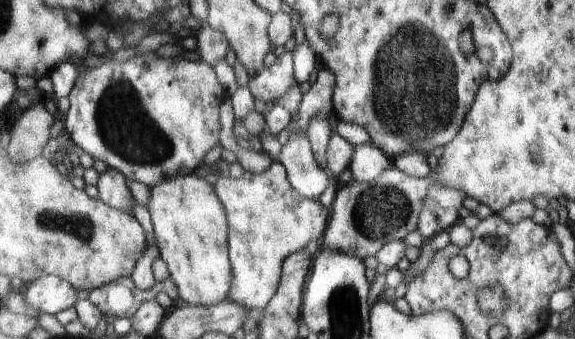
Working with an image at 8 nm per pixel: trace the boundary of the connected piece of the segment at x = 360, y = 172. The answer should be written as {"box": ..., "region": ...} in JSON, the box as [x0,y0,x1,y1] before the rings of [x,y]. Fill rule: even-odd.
{"box":[349,143,393,182],"region":[[[370,143],[354,147],[349,166],[354,180],[364,182],[373,181],[379,174],[392,167],[393,161]]]}

